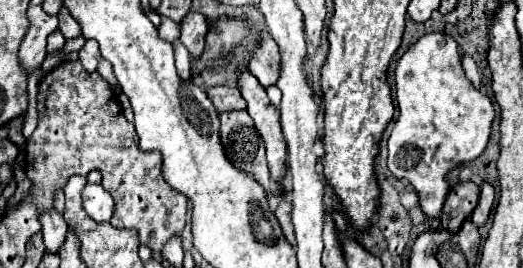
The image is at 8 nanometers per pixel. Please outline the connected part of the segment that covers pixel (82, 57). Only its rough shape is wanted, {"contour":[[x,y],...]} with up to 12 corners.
{"contour":[[87,41],[79,51],[85,71],[97,71],[101,61],[95,41]]}

